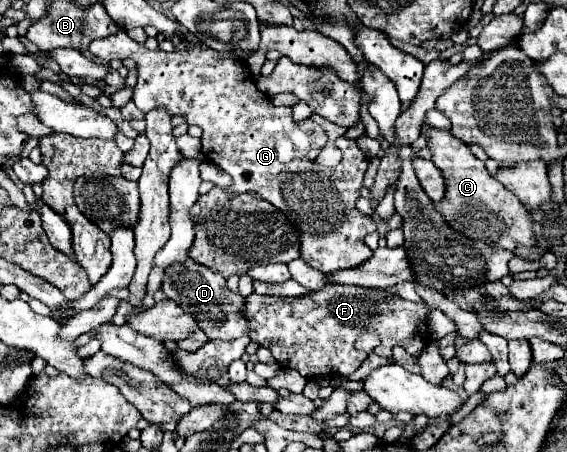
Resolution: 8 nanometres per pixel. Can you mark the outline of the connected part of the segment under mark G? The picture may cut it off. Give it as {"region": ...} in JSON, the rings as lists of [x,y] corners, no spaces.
{"region":[[[125,30],[119,34],[107,36],[103,40],[93,40],[89,44],[89,52],[97,56],[99,60],[125,60],[131,58],[137,64],[139,80],[133,92],[133,102],[141,112],[149,112],[151,108],[165,108],[171,112],[171,116],[183,116],[187,124],[195,124],[203,130],[201,144],[203,144],[203,156],[205,160],[213,162],[217,168],[231,174],[233,184],[227,188],[233,196],[243,192],[255,192],[263,200],[271,202],[275,208],[279,208],[301,232],[301,258],[311,264],[313,268],[331,274],[337,270],[355,268],[363,262],[367,262],[373,256],[373,250],[367,248],[363,242],[363,236],[367,232],[375,232],[375,222],[355,210],[355,202],[359,200],[359,190],[363,188],[363,176],[367,170],[367,156],[357,148],[355,140],[337,138],[337,146],[343,152],[343,160],[337,168],[325,168],[317,164],[317,156],[321,148],[327,142],[325,130],[315,124],[311,118],[295,122],[293,112],[287,106],[273,106],[271,100],[257,90],[253,82],[253,74],[249,72],[245,60],[233,58],[229,52],[217,52],[211,50],[205,44],[191,44],[187,38],[179,38],[179,44],[175,44],[173,52],[163,50],[147,50],[145,46],[137,44],[127,36]]]}

